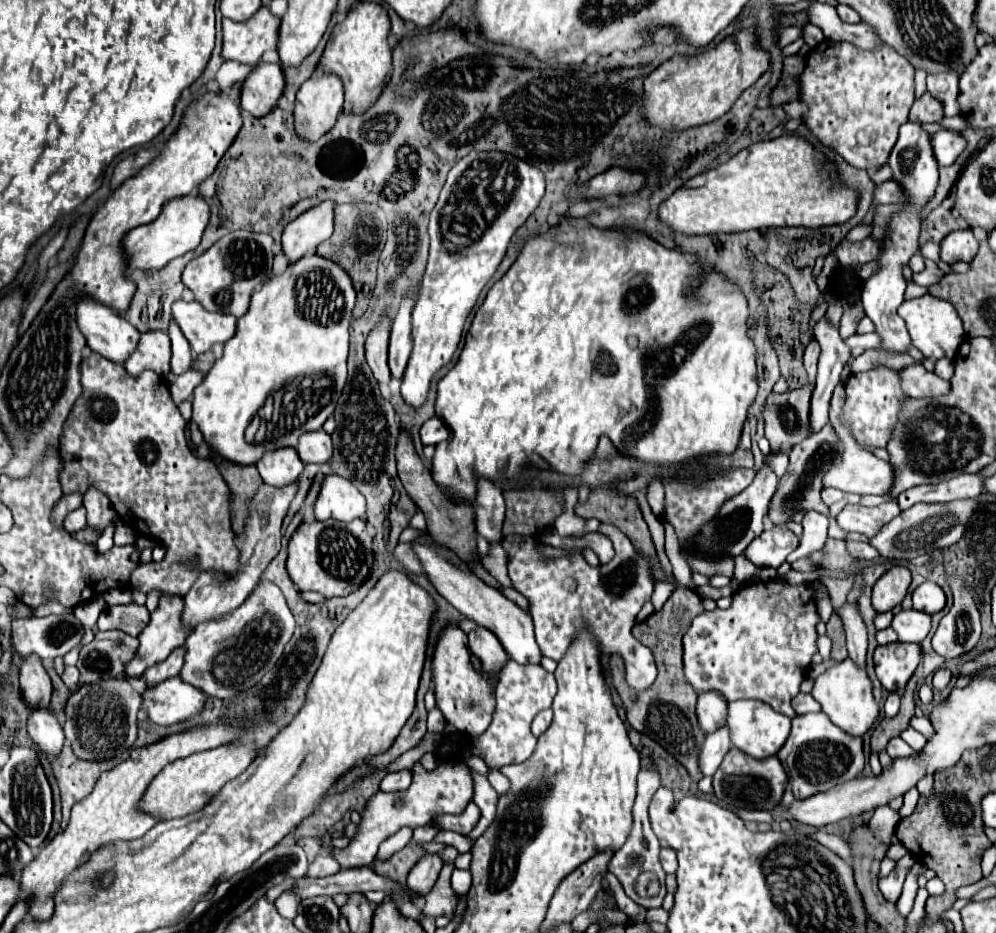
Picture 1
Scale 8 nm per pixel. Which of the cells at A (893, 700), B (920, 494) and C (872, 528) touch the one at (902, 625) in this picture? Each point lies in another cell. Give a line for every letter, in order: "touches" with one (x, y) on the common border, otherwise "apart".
A: apart
B: apart
C: apart

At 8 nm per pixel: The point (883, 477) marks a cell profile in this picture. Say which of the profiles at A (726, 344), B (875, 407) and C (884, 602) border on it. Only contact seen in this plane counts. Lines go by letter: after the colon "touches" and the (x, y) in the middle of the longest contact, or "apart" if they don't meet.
A: apart
B: touches (846, 426)
C: apart

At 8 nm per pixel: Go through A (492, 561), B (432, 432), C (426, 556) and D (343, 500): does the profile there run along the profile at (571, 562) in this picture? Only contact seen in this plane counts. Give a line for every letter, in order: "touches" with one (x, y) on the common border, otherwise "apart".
A: touches (507, 563)
B: apart
C: touches (534, 634)
D: apart

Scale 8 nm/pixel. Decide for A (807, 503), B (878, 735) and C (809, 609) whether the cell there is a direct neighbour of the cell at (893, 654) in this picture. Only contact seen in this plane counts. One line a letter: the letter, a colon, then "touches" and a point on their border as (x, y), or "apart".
A: apart
B: touches (907, 683)
C: apart

